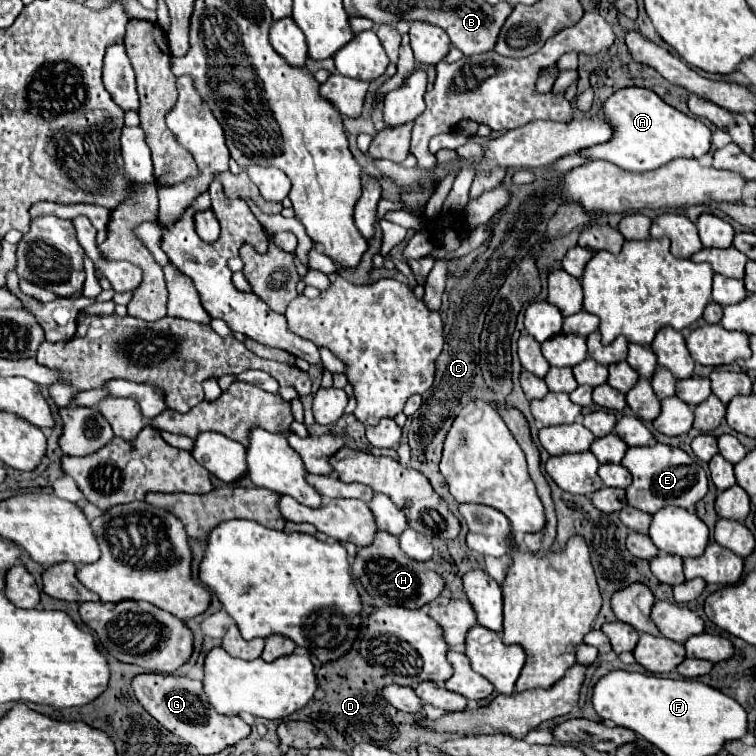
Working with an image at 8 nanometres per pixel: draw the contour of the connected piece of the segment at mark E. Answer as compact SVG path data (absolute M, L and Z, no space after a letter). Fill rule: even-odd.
M653 442L649 446L633 446L627 448L621 462L633 476L631 486L627 488L627 504L643 510L647 514L655 514L665 506L679 506L693 510L695 504L707 494L707 474L705 470L683 450Z

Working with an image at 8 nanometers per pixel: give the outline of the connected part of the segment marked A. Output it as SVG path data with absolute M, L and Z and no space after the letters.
M647 88L617 90L605 102L603 116L615 128L613 138L607 144L581 150L579 154L589 156L589 158L609 160L631 172L655 170L675 158L701 158L711 148L711 130L703 120L681 114L679 110L665 104L655 92Z

